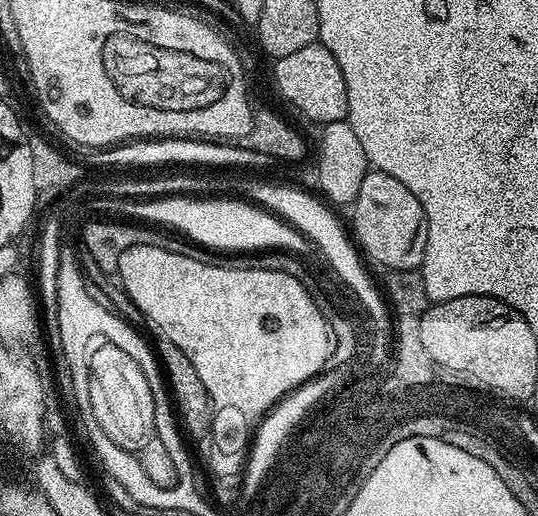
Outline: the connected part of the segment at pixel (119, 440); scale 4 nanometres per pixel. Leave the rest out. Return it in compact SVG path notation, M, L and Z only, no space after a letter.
M113 344L101 345L92 352L90 406L102 430L127 452L143 453L155 441L155 402L150 384L134 358Z

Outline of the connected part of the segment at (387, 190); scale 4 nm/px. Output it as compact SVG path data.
M370 170L366 178L362 178L362 186L350 205L350 211L355 243L367 259L369 256L374 263L388 268L384 270L396 274L410 272L423 265L428 229L426 214L422 210L422 202L418 202L418 198L414 198L414 194L410 194L410 190L402 186L398 178Z

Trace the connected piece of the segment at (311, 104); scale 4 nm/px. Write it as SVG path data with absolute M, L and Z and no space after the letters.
M322 43L302 46L302 50L297 50L294 54L286 54L275 61L276 69L272 76L276 79L276 88L280 91L280 96L288 104L293 104L302 115L308 120L317 120L320 126L330 122L348 119L348 99L346 98L346 78L342 78L342 66L338 66L338 58L326 50Z

